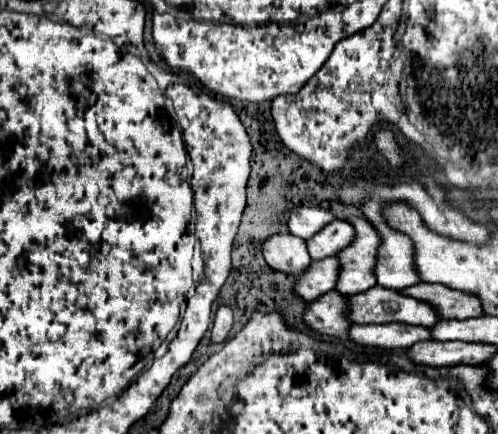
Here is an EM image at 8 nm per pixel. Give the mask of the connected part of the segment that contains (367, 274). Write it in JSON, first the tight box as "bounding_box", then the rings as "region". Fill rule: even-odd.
{"bounding_box":[338,216,382,296],"region":[[[350,216],[348,222],[356,228],[356,240],[338,254],[340,258],[340,278],[338,278],[338,292],[352,296],[368,290],[376,284],[376,256],[382,244],[380,232],[372,222],[362,216]]]}

